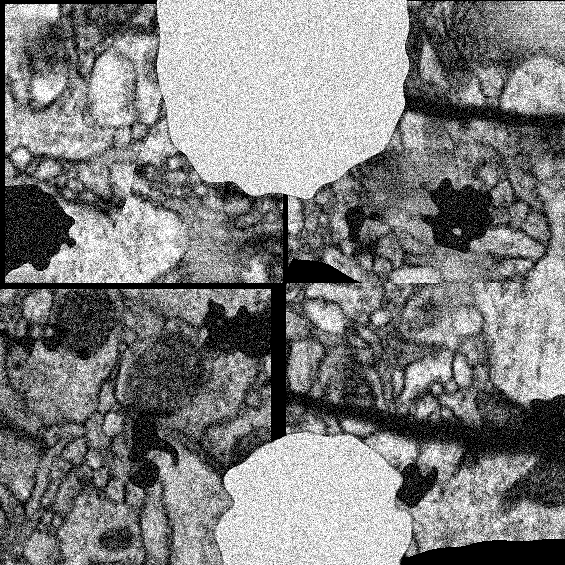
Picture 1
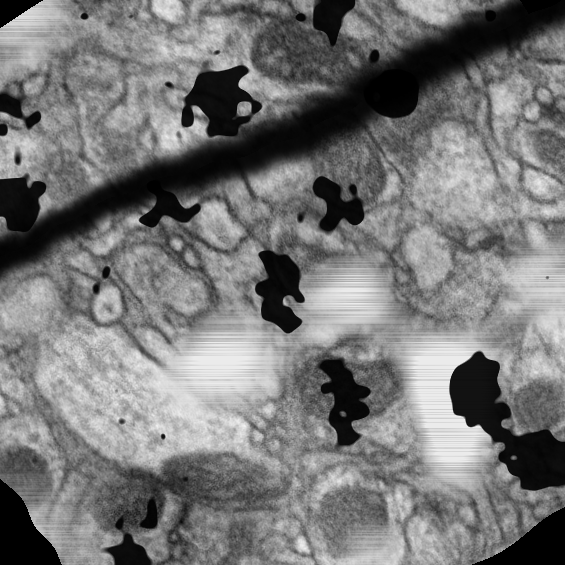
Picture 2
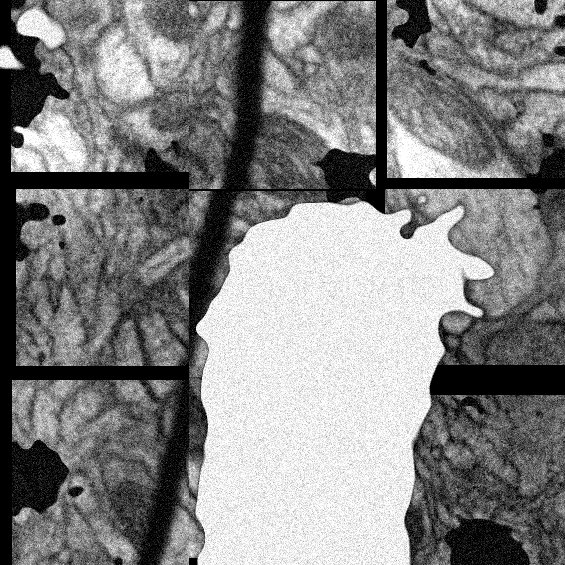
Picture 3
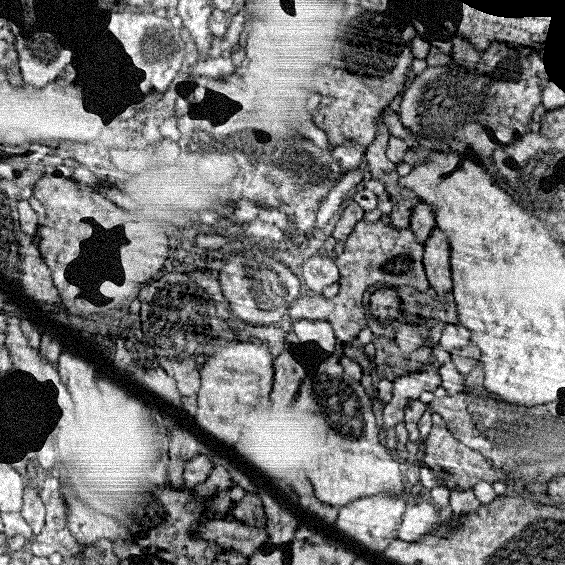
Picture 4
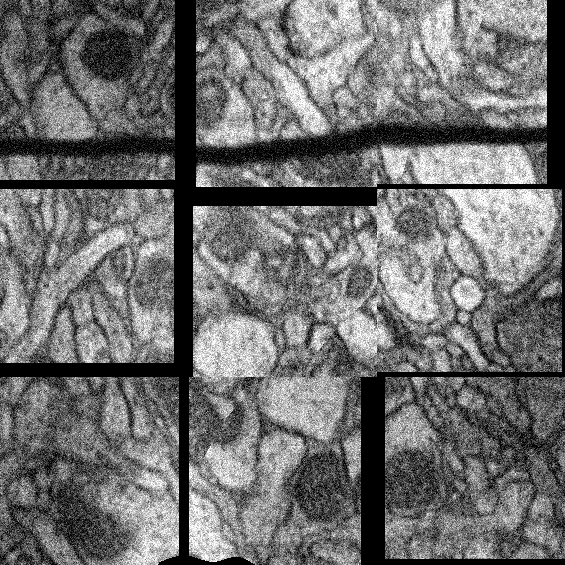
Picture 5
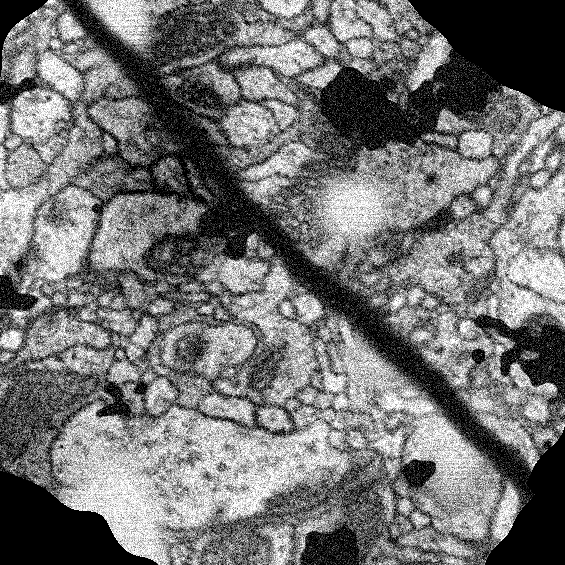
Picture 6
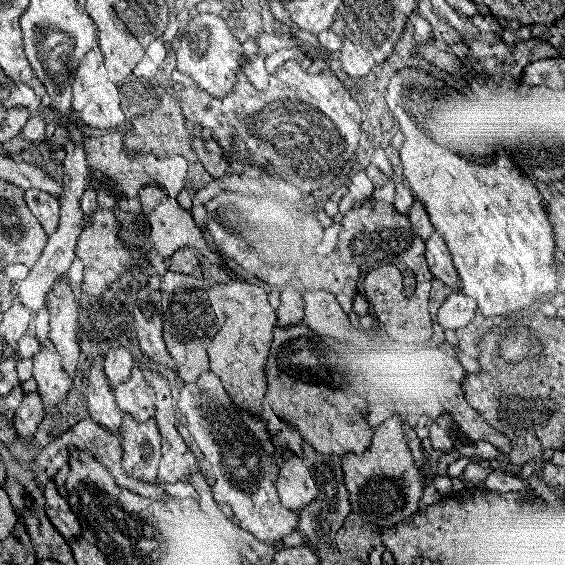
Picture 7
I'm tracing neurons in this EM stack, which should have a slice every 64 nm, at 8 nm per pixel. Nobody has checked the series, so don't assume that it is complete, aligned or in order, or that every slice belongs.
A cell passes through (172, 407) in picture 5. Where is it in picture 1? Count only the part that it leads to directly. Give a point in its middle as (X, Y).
(550, 279)

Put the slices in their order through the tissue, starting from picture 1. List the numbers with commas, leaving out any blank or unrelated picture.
1, 4, 6, 2, 7, 3, 5

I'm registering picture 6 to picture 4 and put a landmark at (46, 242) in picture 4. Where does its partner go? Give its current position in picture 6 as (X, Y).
(439, 143)

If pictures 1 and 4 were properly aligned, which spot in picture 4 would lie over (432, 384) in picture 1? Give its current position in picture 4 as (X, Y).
(420, 393)

